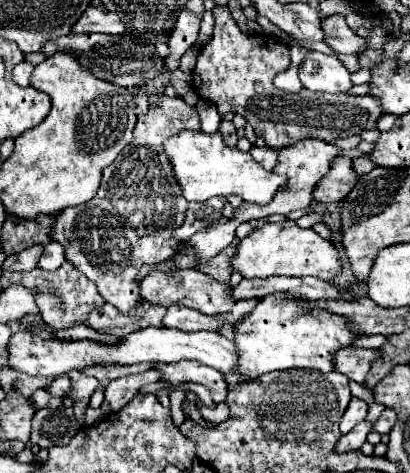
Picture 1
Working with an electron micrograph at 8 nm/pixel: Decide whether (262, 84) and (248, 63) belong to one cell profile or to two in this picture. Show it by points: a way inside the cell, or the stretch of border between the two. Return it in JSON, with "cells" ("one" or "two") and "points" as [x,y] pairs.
{"cells":"one","points":[[265,82]]}

